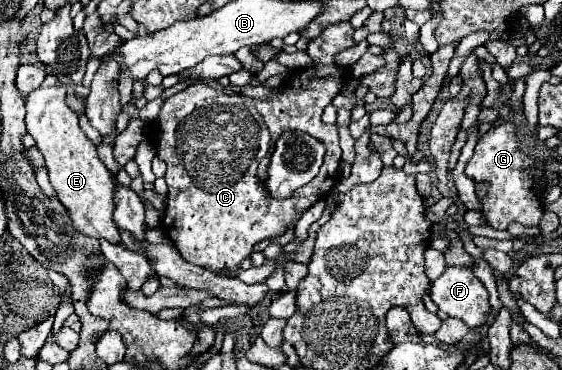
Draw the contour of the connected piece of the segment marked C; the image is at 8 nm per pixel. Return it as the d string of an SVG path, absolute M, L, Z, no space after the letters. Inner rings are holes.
M350 23L330 25L328 29L324 29L320 37L312 39L306 53L316 61L316 65L312 69L292 71L290 80L276 88L278 89L276 99L258 101L236 93L214 91L202 83L192 83L188 89L172 95L162 103L160 115L150 123L154 131L152 143L156 147L156 157L168 165L168 171L164 175L168 183L168 201L166 201L162 231L172 239L172 243L176 245L176 249L186 261L192 261L222 277L232 277L236 271L240 271L240 261L250 257L260 241L272 235L282 235L290 225L296 223L296 219L308 207L324 199L328 191L332 191L332 187L338 183L338 161L342 158L342 150L338 145L338 129L336 125L324 125L320 117L324 107L330 105L332 97L338 95L340 87L344 85L342 79L346 79L346 71L334 65L334 55L354 45L352 33L354 29ZM293 127L324 143L326 147L324 163L320 167L320 173L308 185L300 187L292 197L274 199L270 197L264 185L268 179L270 157L278 137L284 130Z

